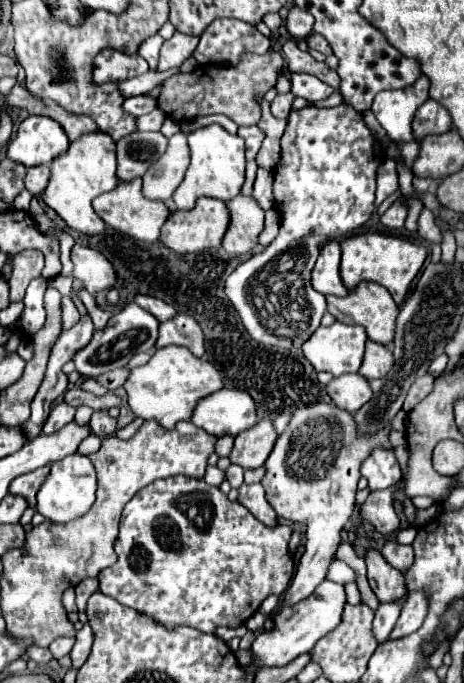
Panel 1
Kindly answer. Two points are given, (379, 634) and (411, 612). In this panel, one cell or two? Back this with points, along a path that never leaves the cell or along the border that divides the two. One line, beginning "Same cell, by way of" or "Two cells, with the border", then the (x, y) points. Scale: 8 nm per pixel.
Two cells, with the border (389, 639), (390, 633), (394, 630), (395, 624), (397, 623), (398, 617), (400, 616), (400, 611), (403, 602)

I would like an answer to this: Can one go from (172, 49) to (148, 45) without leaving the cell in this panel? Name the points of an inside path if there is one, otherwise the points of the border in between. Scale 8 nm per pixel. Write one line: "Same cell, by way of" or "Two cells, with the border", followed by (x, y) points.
Two cells, with the border (157, 68), (157, 66), (159, 65), (159, 54), (162, 45), (165, 41)

